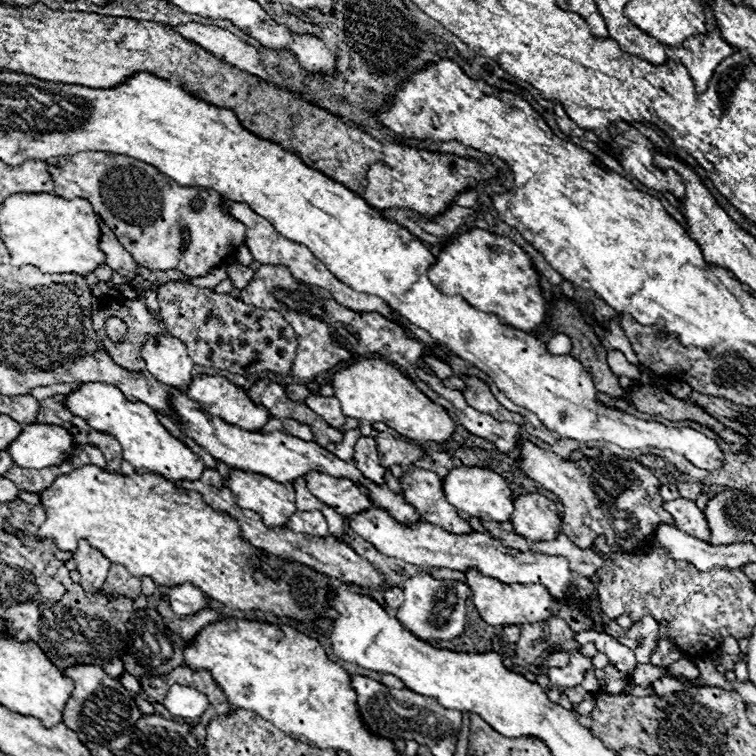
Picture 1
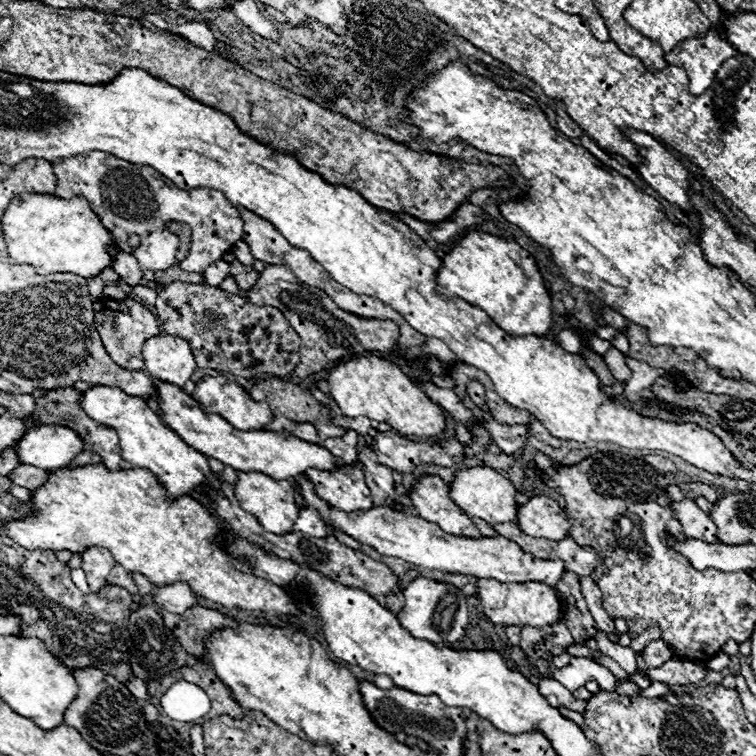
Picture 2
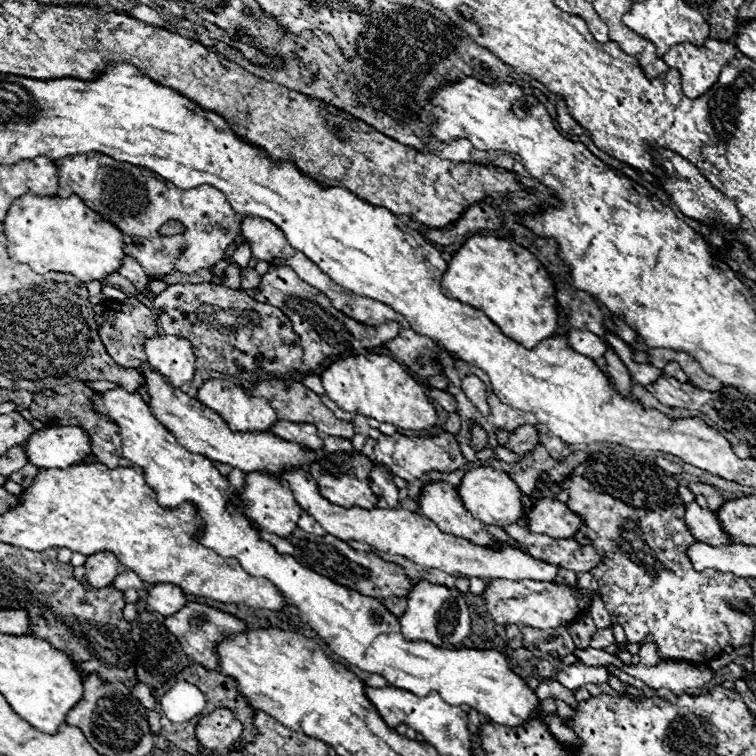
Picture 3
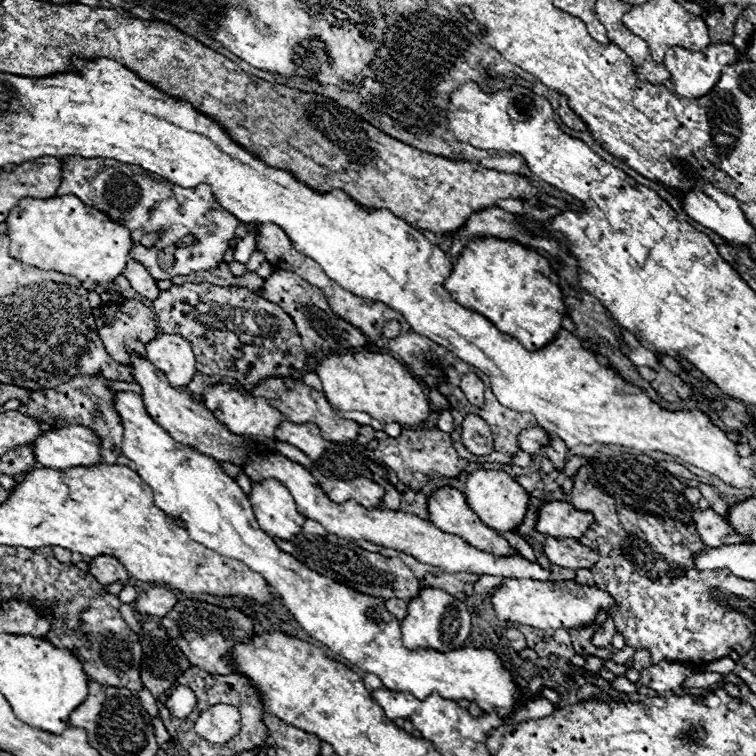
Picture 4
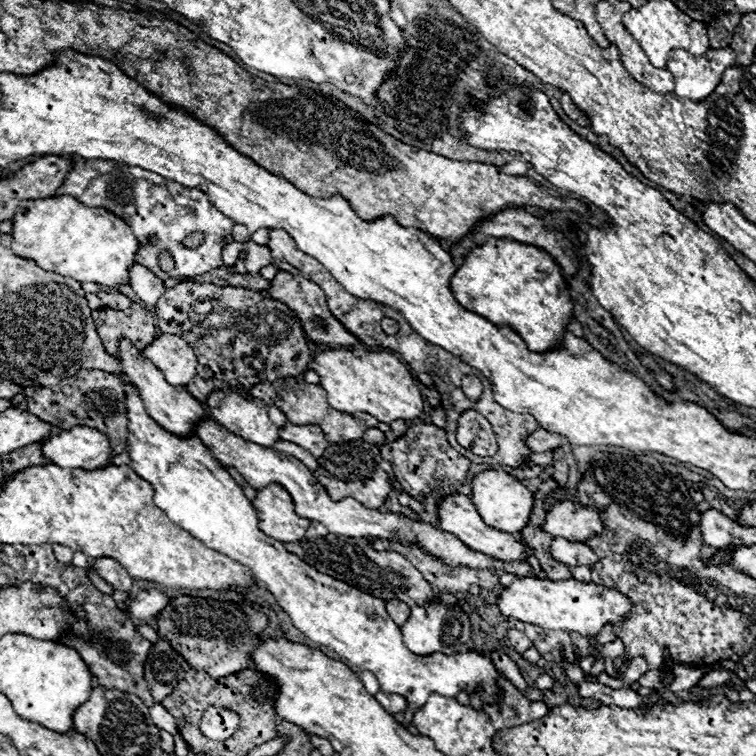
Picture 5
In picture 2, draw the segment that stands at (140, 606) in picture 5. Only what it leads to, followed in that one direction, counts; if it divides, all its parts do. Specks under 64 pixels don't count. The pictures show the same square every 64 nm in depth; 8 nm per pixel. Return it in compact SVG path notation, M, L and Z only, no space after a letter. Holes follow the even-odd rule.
M182 582L182 584L170 584L170 586L156 588L156 592L152 594L152 600L164 612L182 614L184 610L196 604L196 594L190 590L188 584Z

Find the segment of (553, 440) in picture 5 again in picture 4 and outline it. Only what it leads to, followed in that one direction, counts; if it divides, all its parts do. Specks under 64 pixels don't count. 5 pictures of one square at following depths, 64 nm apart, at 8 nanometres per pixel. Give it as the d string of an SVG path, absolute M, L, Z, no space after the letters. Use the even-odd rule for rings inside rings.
M542 428L524 430L524 434L520 434L520 448L530 454L540 454L548 442L550 442L550 434L544 432Z

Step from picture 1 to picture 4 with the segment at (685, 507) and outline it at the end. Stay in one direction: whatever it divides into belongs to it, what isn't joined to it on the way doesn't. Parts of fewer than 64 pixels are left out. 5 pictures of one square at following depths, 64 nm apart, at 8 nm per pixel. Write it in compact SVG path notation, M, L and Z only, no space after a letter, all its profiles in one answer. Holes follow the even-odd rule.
M710 508L694 510L692 516L694 516L694 524L696 524L696 530L698 530L702 542L710 548L748 542L748 538L744 534L736 534L736 530L728 524L728 520Z

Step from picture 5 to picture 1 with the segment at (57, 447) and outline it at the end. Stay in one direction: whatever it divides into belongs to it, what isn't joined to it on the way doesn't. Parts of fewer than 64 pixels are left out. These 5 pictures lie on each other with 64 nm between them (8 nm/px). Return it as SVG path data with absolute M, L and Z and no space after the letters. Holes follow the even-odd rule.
M28 424L20 432L20 438L8 448L12 460L24 468L50 468L58 466L74 450L76 442L68 430L60 426Z

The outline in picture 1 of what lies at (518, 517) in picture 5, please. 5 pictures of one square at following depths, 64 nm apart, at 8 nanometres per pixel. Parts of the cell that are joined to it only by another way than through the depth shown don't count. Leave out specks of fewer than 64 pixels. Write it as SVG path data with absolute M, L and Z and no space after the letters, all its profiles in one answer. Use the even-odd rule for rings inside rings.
M462 466L462 468L450 470L448 476L444 478L444 494L452 506L456 506L458 510L470 516L478 516L480 520L508 522L514 512L514 498L512 498L512 490L508 482L500 474L488 468Z

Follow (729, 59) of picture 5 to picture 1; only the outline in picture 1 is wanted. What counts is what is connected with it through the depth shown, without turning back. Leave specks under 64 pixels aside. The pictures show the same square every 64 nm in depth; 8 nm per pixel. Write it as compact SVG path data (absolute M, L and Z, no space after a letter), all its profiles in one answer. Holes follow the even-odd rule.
M720 30L704 34L704 38L688 38L680 48L666 48L666 58L682 64L696 92L704 92L716 70L716 66L734 54L734 48L722 38Z

